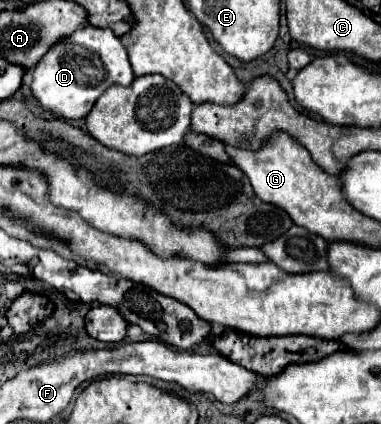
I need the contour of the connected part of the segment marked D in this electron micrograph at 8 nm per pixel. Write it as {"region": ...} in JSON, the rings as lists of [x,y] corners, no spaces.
{"region":[[[91,24],[77,28],[71,36],[55,44],[35,66],[31,90],[33,96],[45,106],[69,120],[85,118],[97,98],[111,86],[121,84],[129,86],[133,82],[133,68],[127,58],[127,50],[121,44],[119,36],[109,30],[93,28]]]}

